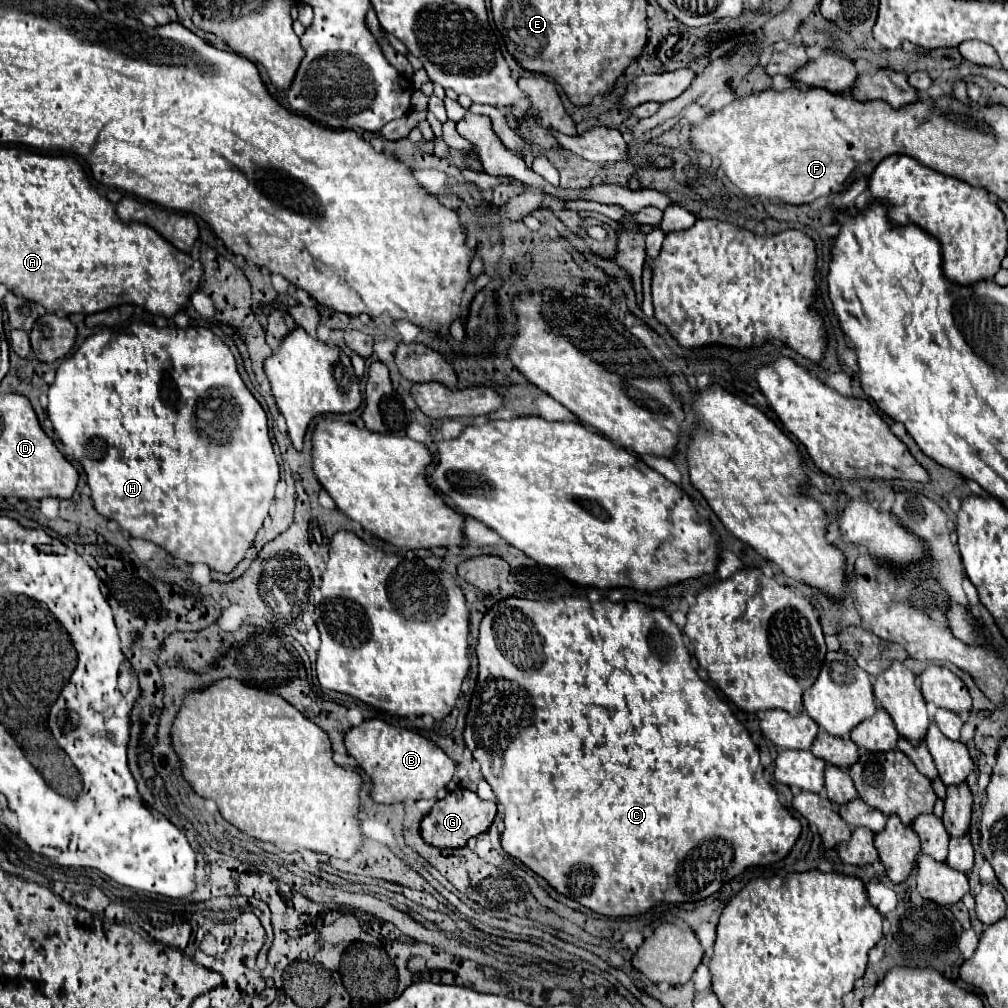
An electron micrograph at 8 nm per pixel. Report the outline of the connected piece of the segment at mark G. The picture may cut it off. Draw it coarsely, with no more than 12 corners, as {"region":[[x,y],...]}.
{"region":[[458,788],[420,824],[424,842],[462,848],[486,832],[494,802]]}

